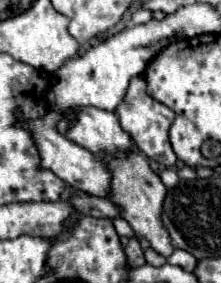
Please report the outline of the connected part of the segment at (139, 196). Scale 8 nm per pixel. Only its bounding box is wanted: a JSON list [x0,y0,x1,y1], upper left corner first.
[100,153,174,257]

